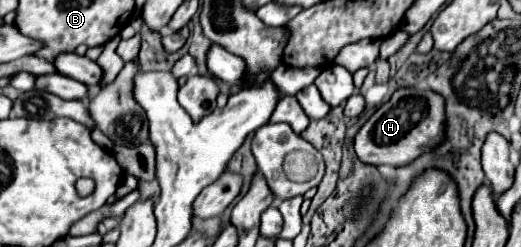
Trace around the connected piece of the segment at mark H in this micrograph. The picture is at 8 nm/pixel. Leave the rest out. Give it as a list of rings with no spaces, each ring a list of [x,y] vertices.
[[[402,88],[382,104],[354,138],[356,156],[372,166],[406,166],[444,140],[444,98],[432,90]]]

